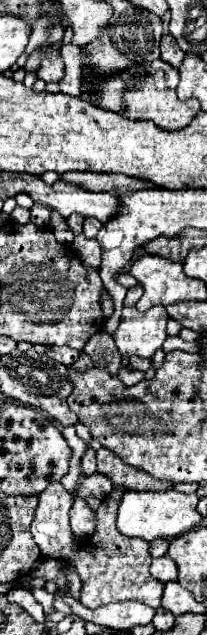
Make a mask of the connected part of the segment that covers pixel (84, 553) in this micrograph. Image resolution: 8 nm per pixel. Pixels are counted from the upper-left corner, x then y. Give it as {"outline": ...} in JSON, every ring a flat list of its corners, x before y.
{"outline":[[50,483,38,495,38,509,32,521,32,535,36,545,40,547,44,557,56,557,66,565,72,565,82,581,80,603,88,609,96,609,116,601,140,601,154,609,160,607,160,597,164,583,158,583,150,575,150,543,144,539,128,539,116,531,116,499,124,493,124,487,114,487,114,491,102,501,96,513,96,533,80,543,74,543,70,525,68,525,68,503,74,503,74,495,70,495,62,483]]}

